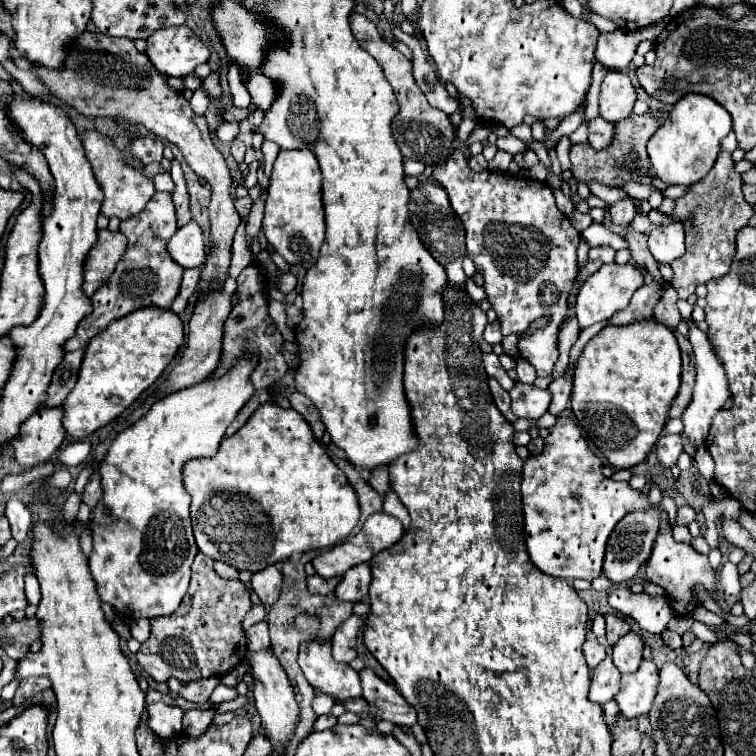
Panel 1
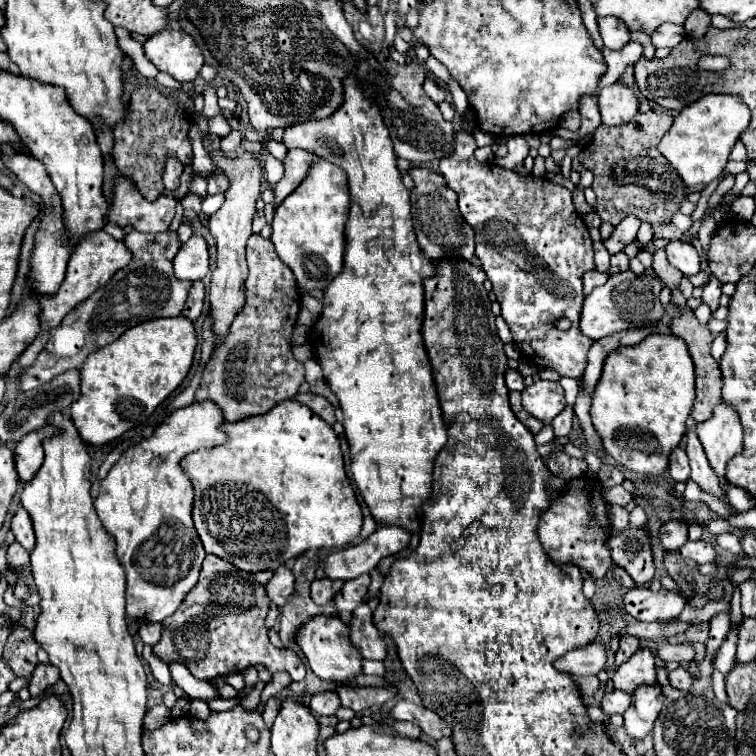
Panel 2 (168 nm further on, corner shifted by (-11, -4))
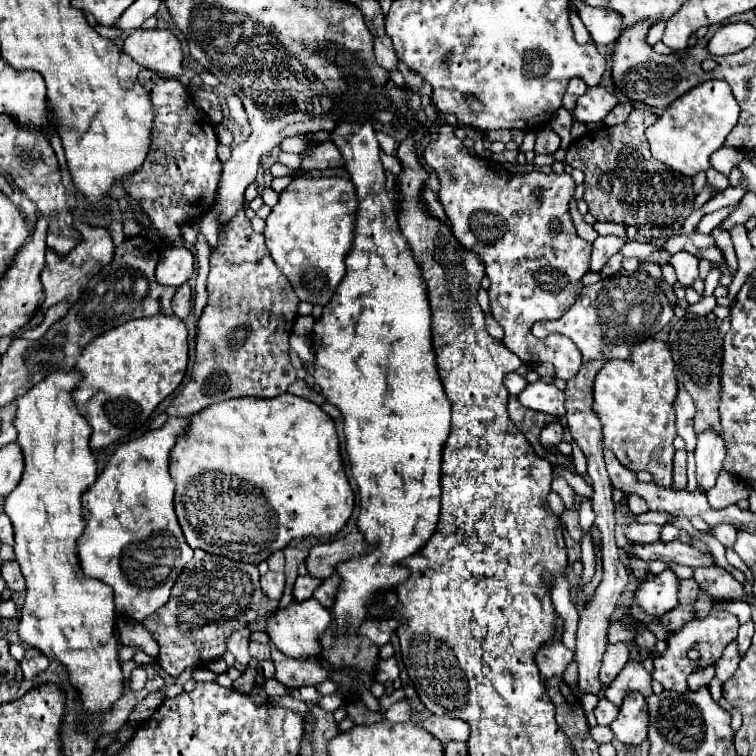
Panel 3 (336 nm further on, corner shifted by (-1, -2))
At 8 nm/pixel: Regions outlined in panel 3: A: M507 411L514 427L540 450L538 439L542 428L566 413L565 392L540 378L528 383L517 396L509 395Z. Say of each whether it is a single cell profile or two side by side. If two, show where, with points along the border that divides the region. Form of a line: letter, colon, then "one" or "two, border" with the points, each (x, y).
A: two, border (517, 396), (517, 399), (525, 407), (557, 417)

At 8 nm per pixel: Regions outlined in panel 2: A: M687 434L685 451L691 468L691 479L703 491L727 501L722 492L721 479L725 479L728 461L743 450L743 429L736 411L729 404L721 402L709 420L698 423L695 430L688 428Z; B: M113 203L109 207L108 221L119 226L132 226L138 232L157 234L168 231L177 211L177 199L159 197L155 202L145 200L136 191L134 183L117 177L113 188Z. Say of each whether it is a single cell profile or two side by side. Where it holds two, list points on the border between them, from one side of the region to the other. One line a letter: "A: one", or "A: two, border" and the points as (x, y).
A: two, border (695, 429), (697, 438), (707, 457), (707, 462), (714, 474), (720, 479)
B: one

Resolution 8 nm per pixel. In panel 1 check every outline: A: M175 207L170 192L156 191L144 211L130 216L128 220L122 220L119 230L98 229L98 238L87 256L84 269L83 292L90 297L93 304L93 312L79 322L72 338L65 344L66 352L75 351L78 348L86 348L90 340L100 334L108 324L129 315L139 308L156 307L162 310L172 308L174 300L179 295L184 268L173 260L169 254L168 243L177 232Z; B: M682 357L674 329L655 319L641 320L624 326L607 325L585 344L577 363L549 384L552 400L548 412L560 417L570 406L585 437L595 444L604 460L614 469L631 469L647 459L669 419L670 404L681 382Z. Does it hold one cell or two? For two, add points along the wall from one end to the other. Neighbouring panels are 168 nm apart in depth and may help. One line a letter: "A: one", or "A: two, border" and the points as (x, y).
A: two, border (118, 230), (127, 240), (126, 249), (116, 263), (112, 274), (89, 296)
B: two, border (573, 366), (573, 381), (570, 389), (569, 405)

